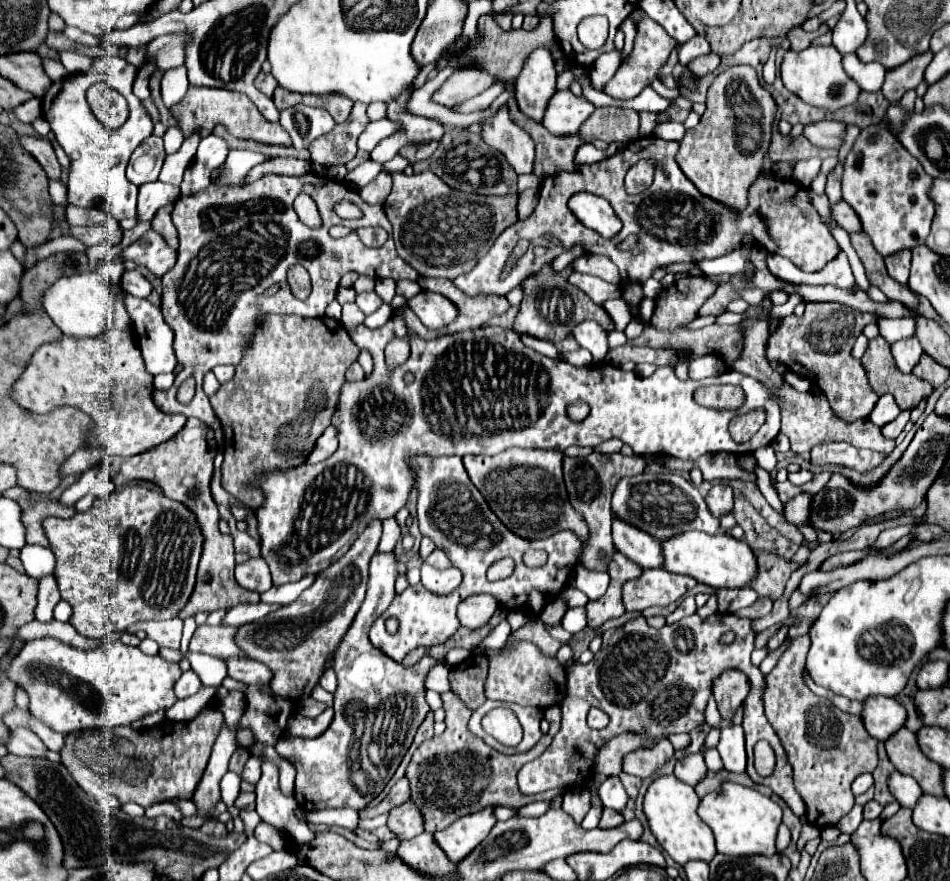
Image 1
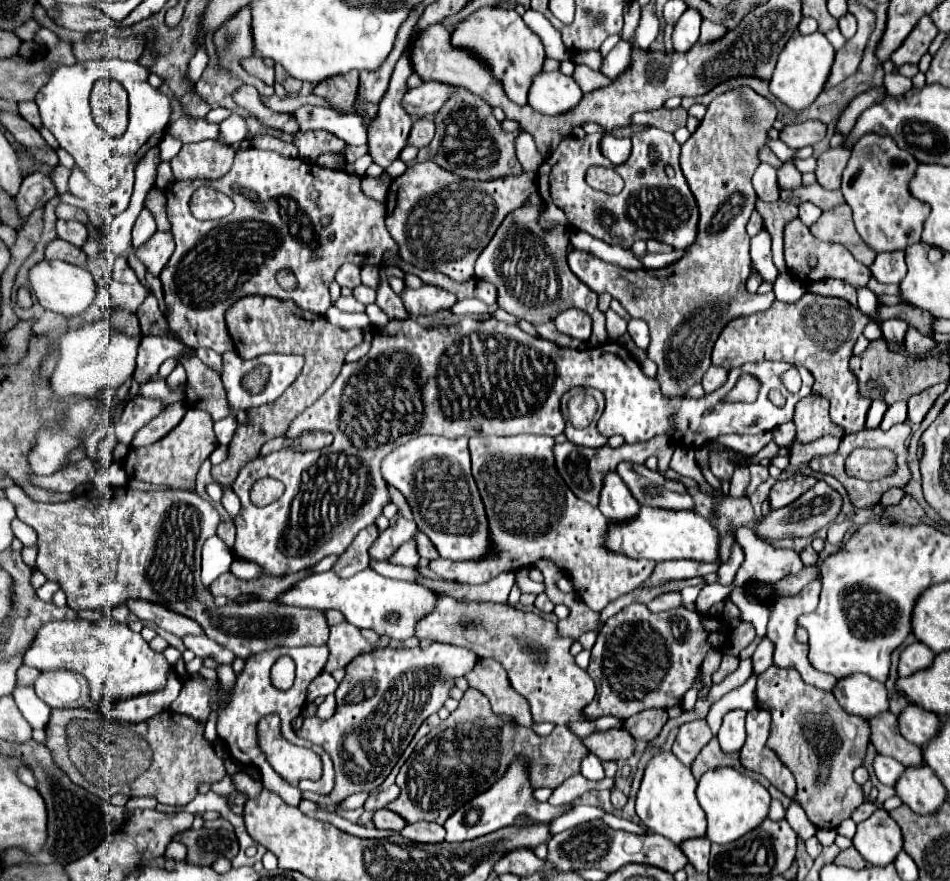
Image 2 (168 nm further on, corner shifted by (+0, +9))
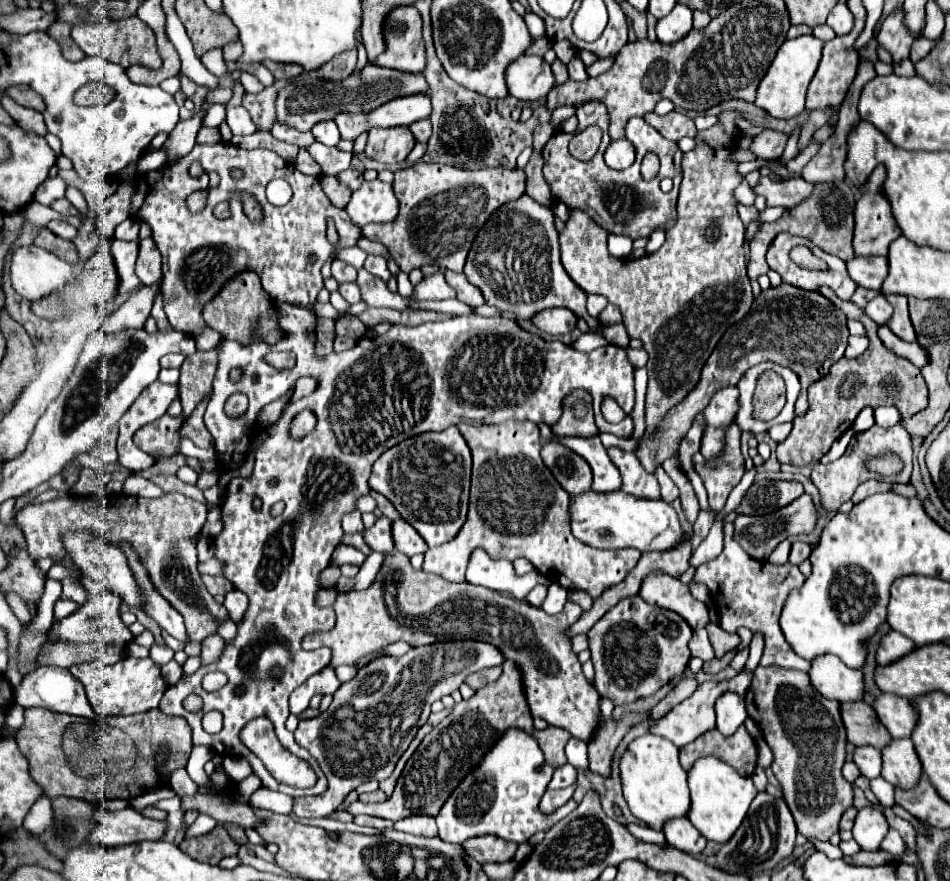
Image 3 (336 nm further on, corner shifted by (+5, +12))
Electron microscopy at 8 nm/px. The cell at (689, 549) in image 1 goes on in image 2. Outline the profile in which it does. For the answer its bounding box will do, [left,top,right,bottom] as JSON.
[604,506,718,562]

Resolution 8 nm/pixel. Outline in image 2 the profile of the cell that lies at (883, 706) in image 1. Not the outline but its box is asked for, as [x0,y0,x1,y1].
[832,674,888,718]

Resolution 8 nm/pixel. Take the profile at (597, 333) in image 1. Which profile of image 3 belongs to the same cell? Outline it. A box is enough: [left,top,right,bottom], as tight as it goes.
[531,309,577,335]

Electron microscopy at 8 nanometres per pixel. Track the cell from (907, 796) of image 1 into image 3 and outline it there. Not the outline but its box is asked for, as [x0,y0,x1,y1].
[853,747,883,779]

